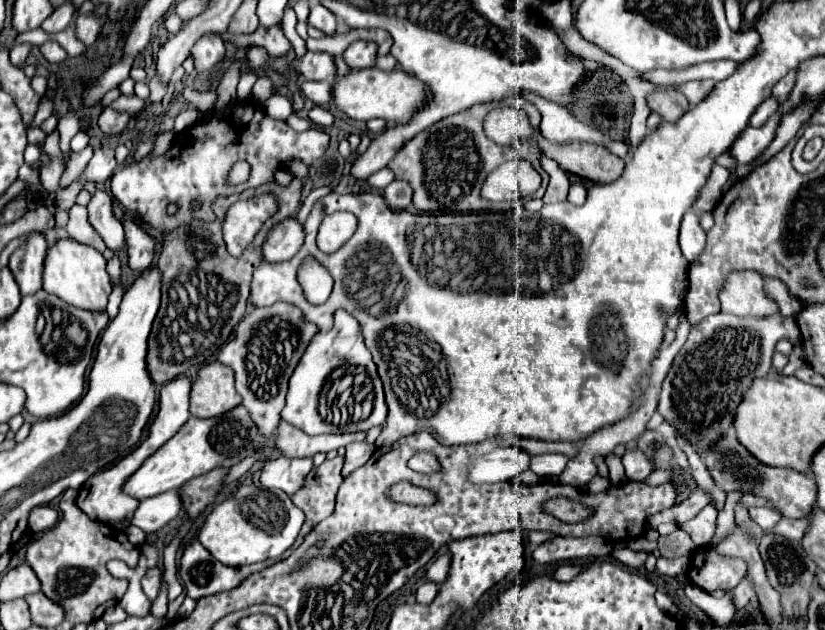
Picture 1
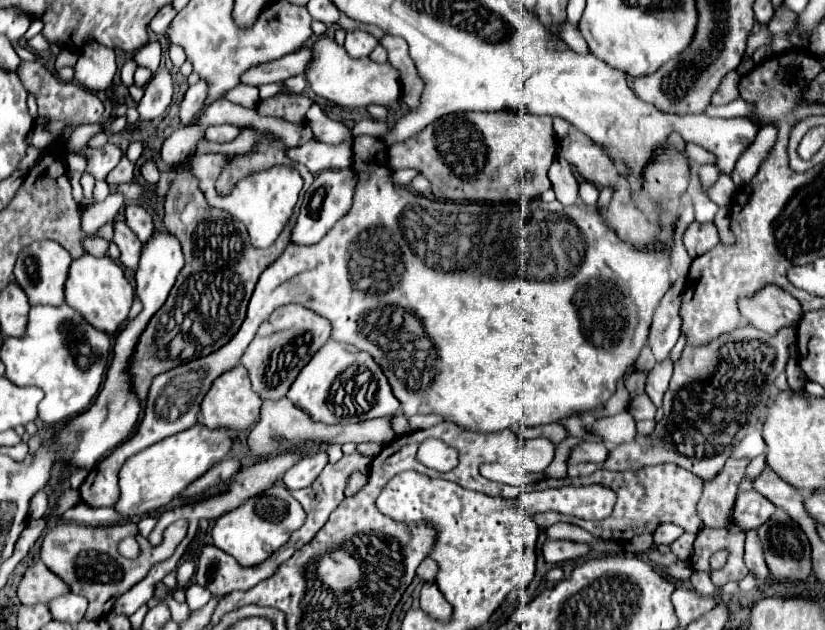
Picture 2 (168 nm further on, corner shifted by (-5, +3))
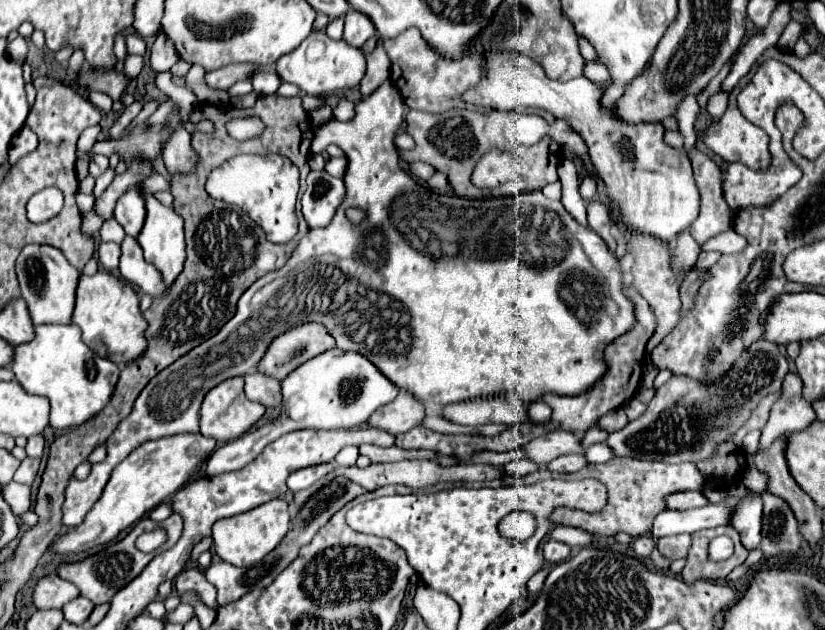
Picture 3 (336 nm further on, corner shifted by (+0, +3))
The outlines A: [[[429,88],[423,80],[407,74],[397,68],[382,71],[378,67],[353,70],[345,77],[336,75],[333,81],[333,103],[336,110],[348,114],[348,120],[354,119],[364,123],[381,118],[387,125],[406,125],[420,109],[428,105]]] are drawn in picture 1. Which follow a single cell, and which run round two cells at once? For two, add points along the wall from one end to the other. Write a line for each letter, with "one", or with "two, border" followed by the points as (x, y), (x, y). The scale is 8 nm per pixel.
A: one

